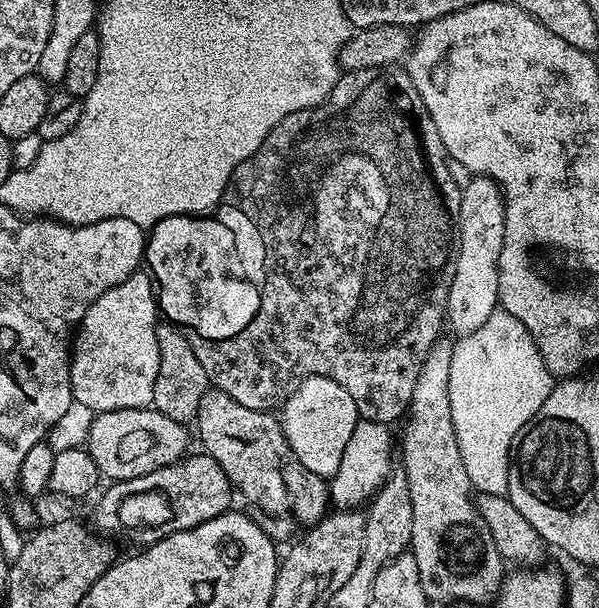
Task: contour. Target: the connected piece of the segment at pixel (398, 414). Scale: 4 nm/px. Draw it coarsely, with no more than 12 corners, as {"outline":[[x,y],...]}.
{"outline":[[408,69],[342,73],[147,234],[243,408],[400,423],[462,187]]}

